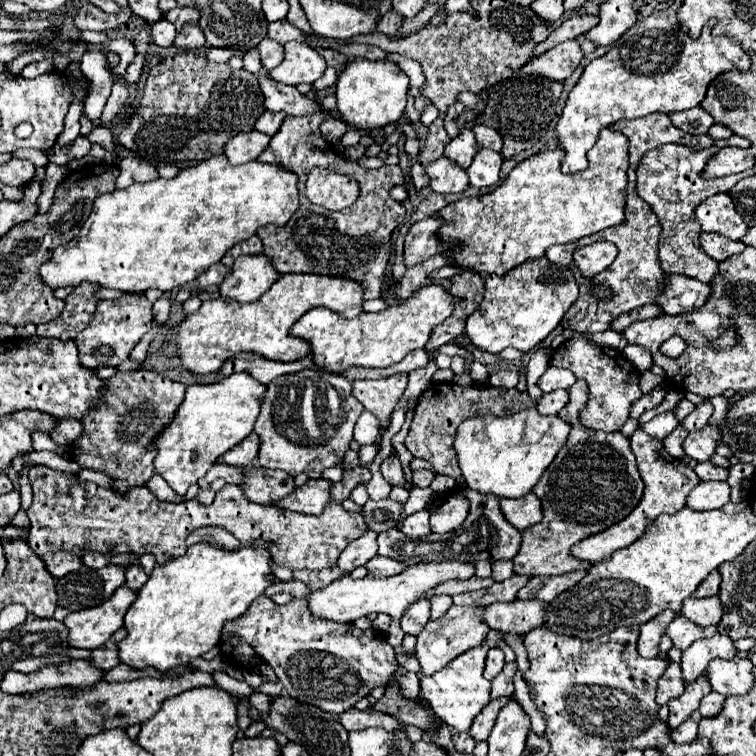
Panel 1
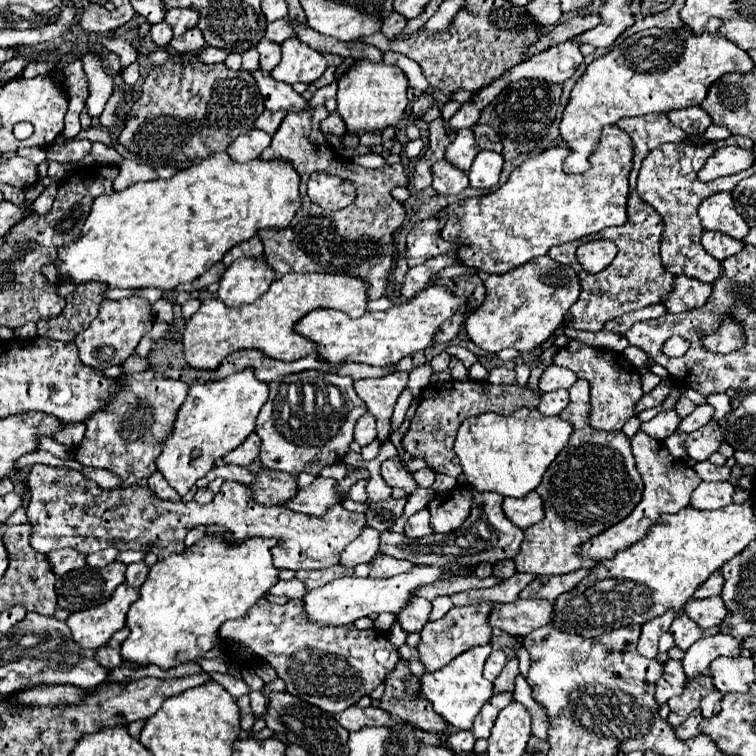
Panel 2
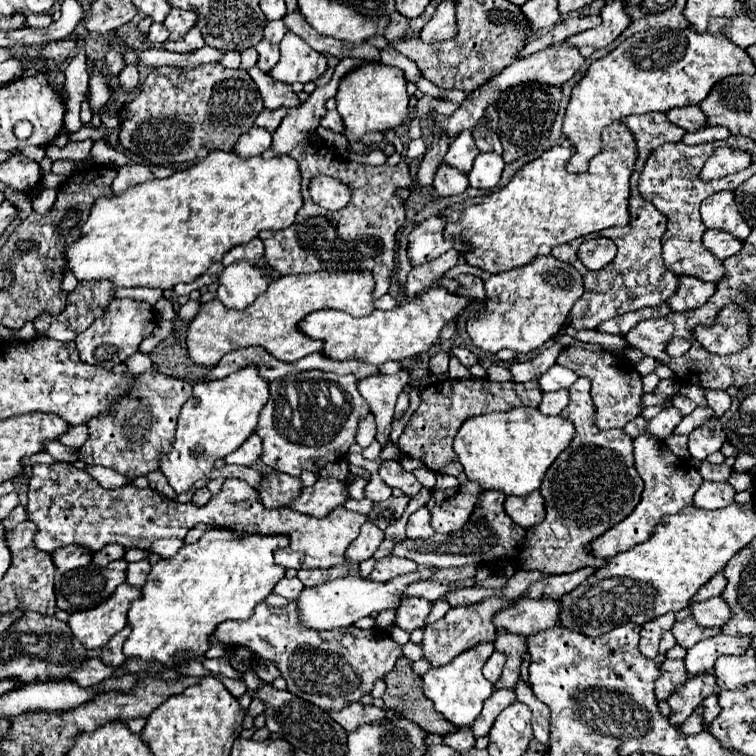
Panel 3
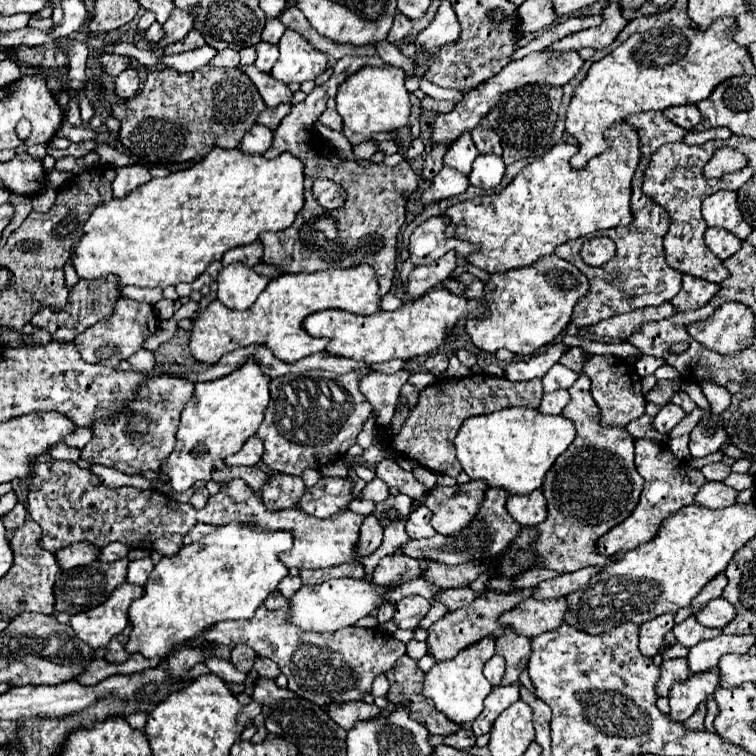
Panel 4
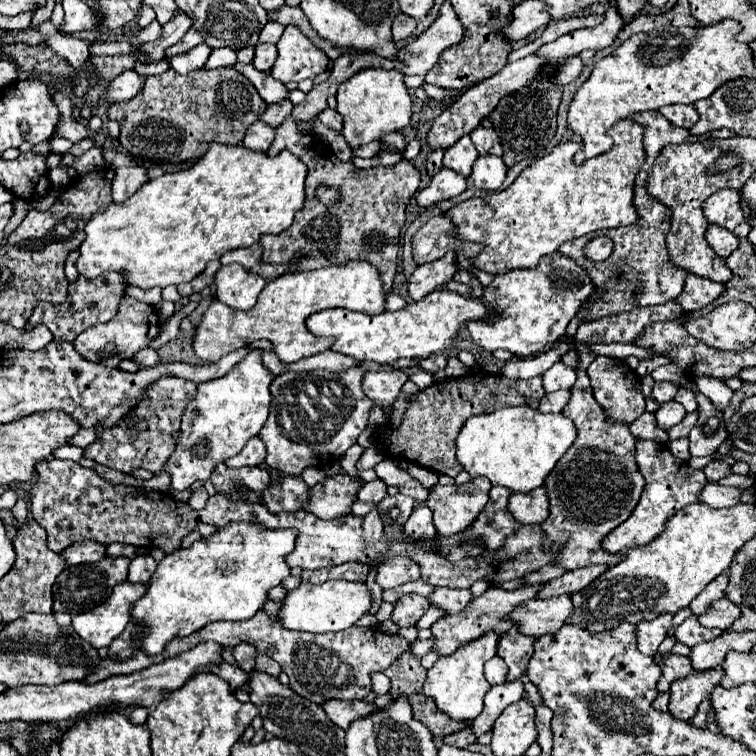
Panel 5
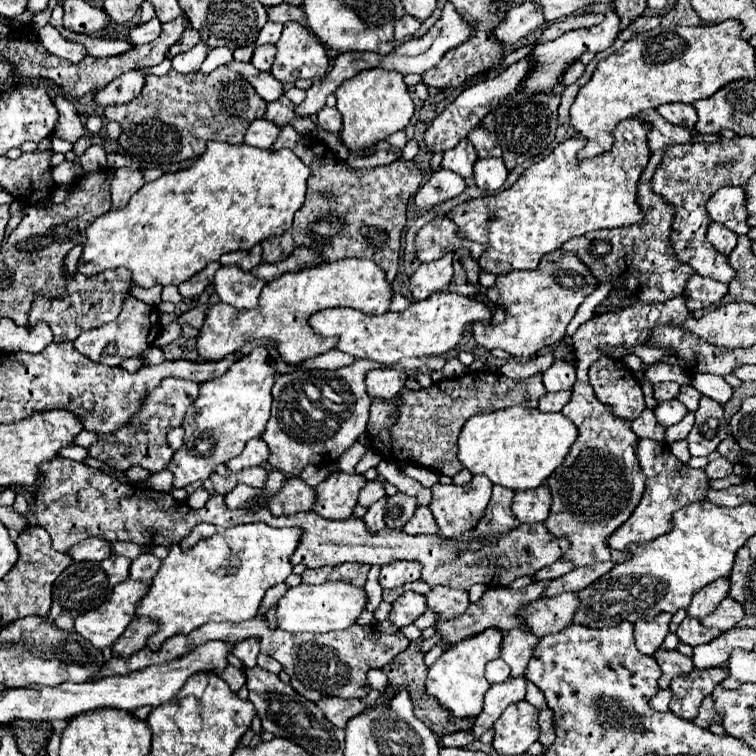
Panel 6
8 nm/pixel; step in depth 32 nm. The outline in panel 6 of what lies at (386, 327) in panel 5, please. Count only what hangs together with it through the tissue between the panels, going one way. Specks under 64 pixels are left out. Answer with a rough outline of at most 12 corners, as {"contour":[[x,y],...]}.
{"contour":[[434,292],[402,312],[328,308],[308,324],[336,350],[394,366],[442,356],[484,302]]}

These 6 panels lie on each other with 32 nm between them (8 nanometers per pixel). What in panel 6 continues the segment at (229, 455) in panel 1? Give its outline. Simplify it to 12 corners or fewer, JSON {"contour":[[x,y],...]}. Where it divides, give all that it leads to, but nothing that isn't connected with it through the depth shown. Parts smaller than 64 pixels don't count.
{"contour":[[252,438],[226,466],[238,472],[268,460],[268,446]]}

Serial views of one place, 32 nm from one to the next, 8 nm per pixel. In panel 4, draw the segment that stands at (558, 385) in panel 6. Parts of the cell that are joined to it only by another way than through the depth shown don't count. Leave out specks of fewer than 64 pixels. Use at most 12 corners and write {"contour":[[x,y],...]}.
{"contour":[[554,364],[542,376],[544,392],[570,388],[578,374]]}

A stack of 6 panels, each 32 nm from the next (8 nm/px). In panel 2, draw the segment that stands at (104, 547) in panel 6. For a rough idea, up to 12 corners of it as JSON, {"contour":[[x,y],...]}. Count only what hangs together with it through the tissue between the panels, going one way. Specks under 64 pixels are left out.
{"contour":[[72,548],[46,554],[52,572],[62,576],[86,566]]}

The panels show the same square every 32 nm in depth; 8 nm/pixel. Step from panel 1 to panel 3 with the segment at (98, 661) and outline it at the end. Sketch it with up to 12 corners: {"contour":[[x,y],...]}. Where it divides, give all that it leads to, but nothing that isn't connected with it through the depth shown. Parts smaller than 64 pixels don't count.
{"contour":[[124,628],[120,636],[114,636],[108,646],[102,648],[100,660],[108,666],[122,666],[120,644],[130,634]]}

